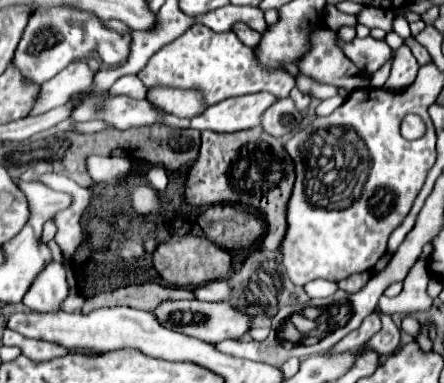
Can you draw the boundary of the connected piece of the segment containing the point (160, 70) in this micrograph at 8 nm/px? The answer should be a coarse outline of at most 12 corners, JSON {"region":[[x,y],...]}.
{"region":[[194,24],[138,74],[206,104],[296,80],[256,64],[236,34]]}

